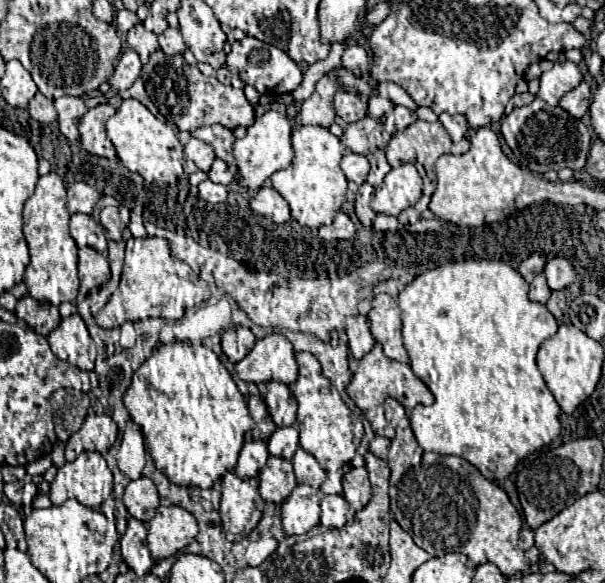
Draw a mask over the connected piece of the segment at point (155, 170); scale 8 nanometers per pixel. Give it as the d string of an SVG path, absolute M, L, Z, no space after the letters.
M128 98L120 104L116 114L106 122L108 138L112 140L120 162L130 170L138 172L148 184L156 186L174 186L183 175L182 144L176 132L162 120L158 120L144 104L134 98Z

